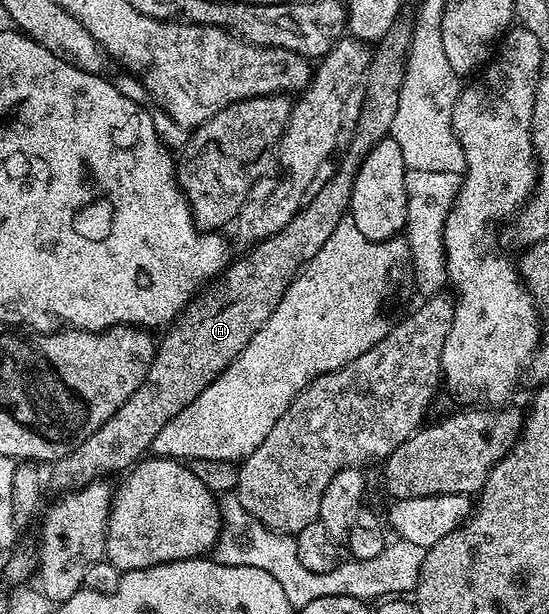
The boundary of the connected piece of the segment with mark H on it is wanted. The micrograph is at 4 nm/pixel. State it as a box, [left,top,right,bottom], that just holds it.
[51,19,415,491]

